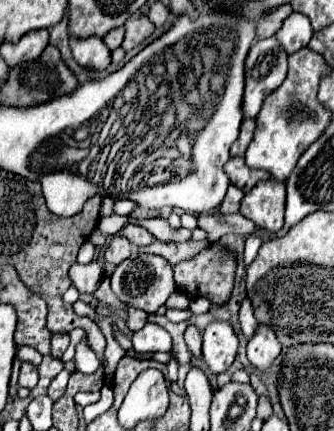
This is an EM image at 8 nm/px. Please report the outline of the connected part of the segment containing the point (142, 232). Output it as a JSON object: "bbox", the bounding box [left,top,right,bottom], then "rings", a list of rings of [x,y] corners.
{"bbox":[121,223,153,247],"rings":[[[131,223],[125,225],[121,233],[123,233],[123,237],[127,237],[131,243],[135,243],[139,247],[145,247],[145,245],[151,245],[153,243],[153,235],[147,229],[137,227],[137,225],[131,225]]]}

